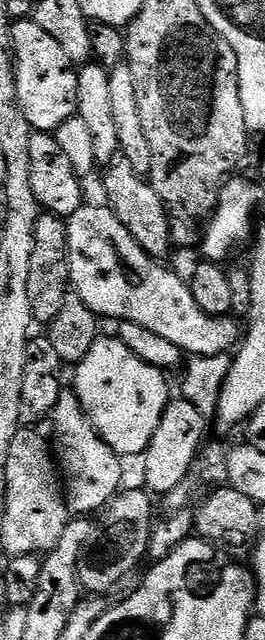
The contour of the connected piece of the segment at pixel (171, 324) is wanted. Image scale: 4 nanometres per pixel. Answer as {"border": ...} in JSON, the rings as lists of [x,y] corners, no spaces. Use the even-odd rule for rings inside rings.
{"border":[[[103,206],[79,207],[66,219],[70,283],[75,294],[80,295],[98,317],[148,329],[189,356],[229,354],[241,342],[241,324],[239,327],[232,317],[206,314],[192,296],[191,286],[185,280],[183,283],[174,272],[167,271],[161,260],[146,254],[142,245],[134,241],[128,227],[118,221],[111,206]]]}

